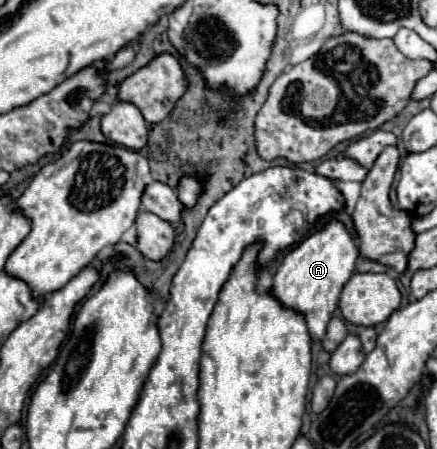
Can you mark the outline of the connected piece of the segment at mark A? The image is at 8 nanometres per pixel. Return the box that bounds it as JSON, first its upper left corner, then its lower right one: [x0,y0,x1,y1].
[270,220,358,340]

